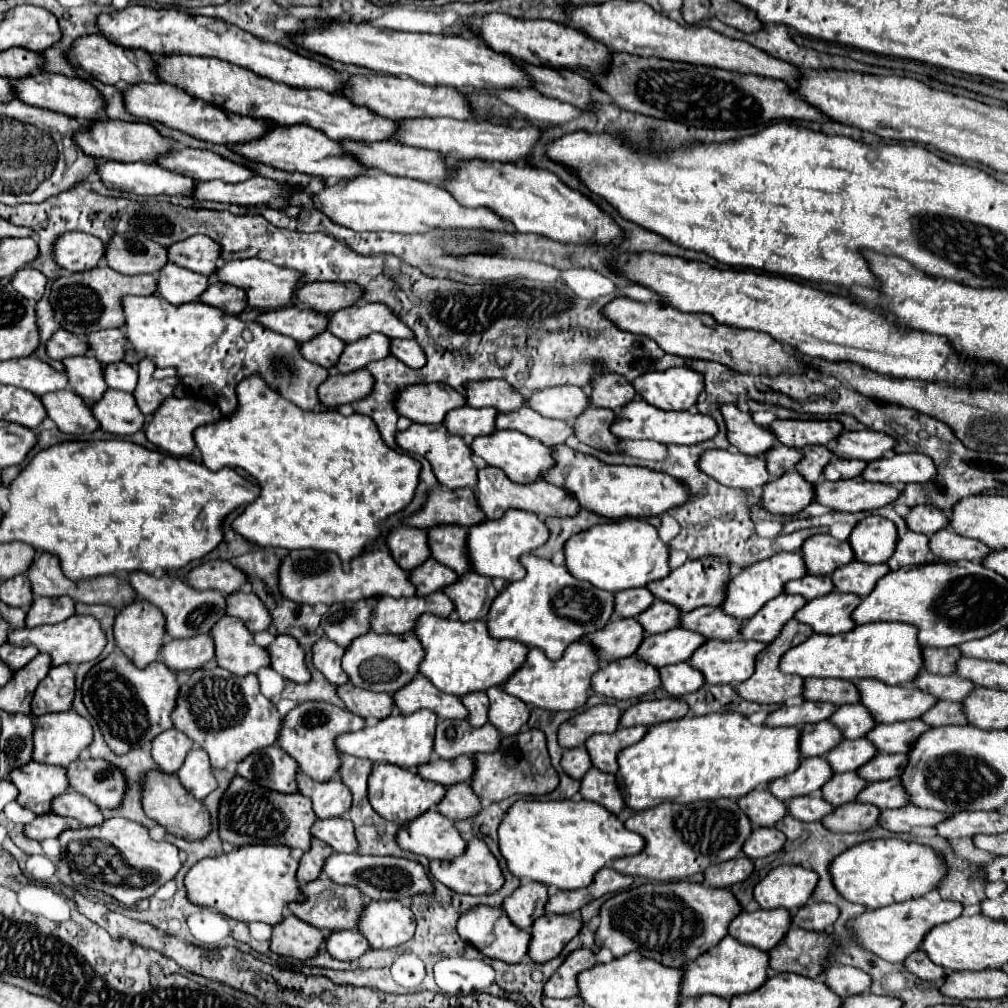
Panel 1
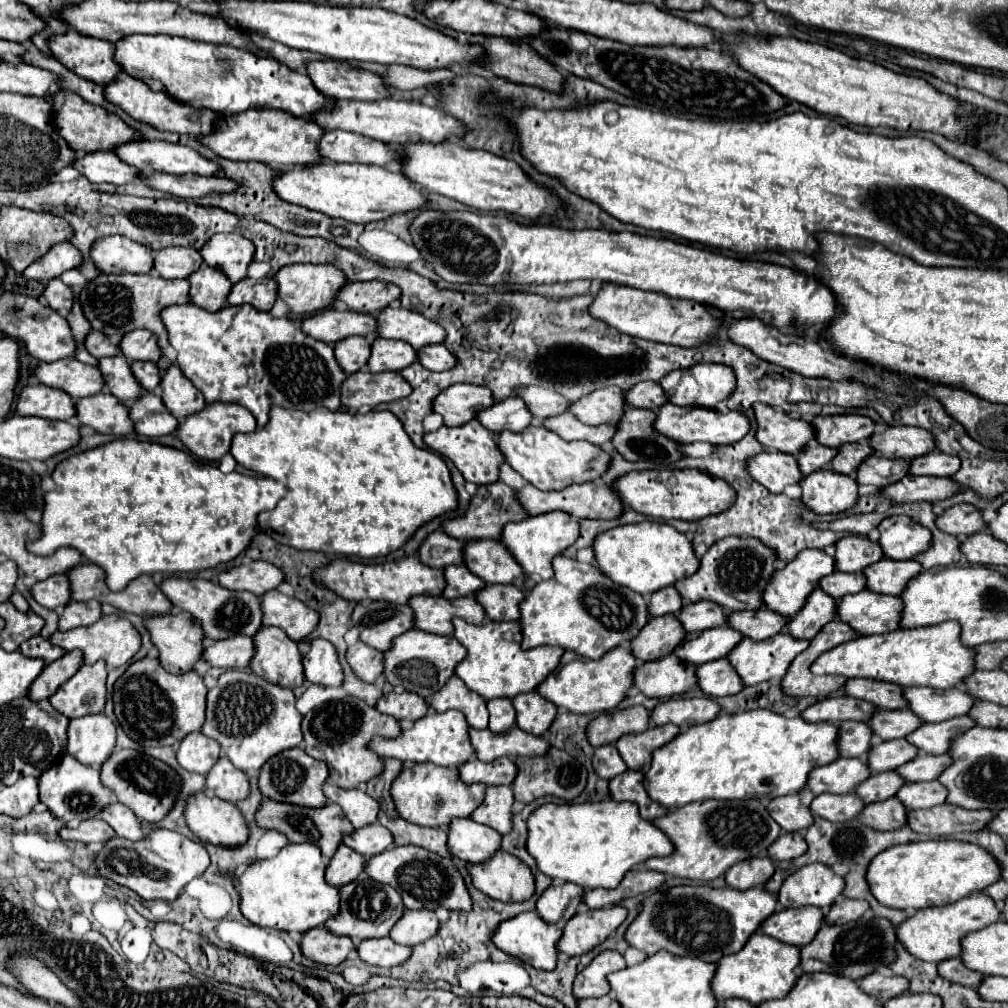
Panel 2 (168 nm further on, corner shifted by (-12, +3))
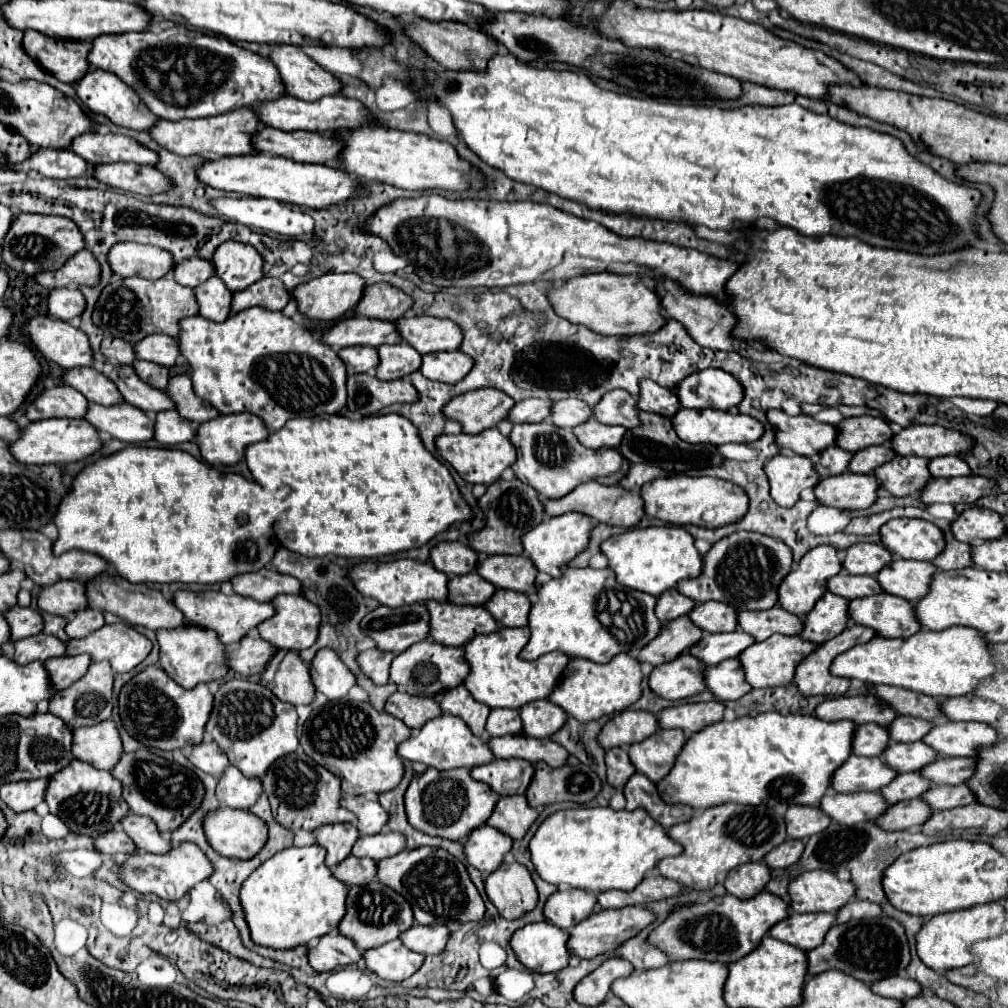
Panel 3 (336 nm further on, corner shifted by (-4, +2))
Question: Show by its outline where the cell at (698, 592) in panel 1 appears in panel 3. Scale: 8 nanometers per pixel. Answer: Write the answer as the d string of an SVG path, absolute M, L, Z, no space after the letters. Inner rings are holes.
M734 532L718 540L708 554L704 554L704 570L694 580L684 580L678 590L694 602L720 600L732 604L738 612L768 610L778 602L778 586L792 570L792 550L770 536L758 532Z

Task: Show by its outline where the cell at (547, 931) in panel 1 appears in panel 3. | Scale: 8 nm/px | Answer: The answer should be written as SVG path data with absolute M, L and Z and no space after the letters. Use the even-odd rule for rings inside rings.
M628 906L628 908L618 908L618 910L596 912L570 930L568 950L572 950L572 954L578 958L596 958L600 954L610 954L626 940L638 936L640 930L650 926L654 920L656 920L656 914L644 906L632 906L632 908Z

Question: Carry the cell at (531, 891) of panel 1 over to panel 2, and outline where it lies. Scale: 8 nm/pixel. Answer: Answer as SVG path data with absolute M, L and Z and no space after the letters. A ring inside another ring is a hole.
M552 883L536 901L536 913L546 923L564 923L568 921L580 903L584 889L574 883Z

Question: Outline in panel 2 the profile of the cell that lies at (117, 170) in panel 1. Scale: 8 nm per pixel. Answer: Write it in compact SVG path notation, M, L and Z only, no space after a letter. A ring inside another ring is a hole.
M96 151L88 155L80 155L74 167L92 183L112 183L112 185L126 185L140 177L140 169L134 165L126 165L118 159L112 151Z

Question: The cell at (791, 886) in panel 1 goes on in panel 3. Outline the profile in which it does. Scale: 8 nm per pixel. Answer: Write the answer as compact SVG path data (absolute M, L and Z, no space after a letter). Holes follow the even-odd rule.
M814 870L804 872L796 880L792 880L788 892L790 908L798 914L838 912L854 898L856 886L852 882L840 880L834 872Z

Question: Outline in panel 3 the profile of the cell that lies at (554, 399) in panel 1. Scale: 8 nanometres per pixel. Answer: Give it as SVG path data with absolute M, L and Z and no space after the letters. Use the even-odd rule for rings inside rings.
M610 390L604 394L604 398L592 408L594 418L598 418L604 424L620 424L624 428L636 428L640 426L638 418L638 406L636 398L626 390Z

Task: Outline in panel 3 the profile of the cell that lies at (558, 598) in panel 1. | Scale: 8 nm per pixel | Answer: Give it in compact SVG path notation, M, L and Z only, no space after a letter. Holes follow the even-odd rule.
M564 568L562 578L550 580L538 588L538 602L532 604L528 622L532 638L520 656L524 660L536 660L556 650L570 658L586 658L598 664L610 662L620 652L636 658L662 628L662 622L654 614L654 606L654 596L620 586L610 568Z

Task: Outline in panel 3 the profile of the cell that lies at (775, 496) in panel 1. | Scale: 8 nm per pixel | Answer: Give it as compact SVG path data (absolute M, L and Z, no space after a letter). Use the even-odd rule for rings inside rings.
M840 474L822 480L814 492L818 502L840 510L864 510L878 498L880 482L874 474Z

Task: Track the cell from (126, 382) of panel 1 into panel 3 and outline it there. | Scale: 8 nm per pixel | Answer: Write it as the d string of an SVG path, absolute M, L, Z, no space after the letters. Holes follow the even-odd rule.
M136 360L132 366L140 374L140 378L144 378L144 382L148 382L150 386L156 386L158 390L166 390L168 388L170 370L166 366L160 366L160 364L154 364L154 362L146 362L146 360Z

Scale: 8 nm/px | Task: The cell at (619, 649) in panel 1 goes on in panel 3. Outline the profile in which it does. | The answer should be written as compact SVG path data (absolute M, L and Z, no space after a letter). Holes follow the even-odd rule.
M680 616L662 626L658 638L640 650L638 660L650 662L652 666L672 662L680 654L688 652L696 642L700 642L702 634L704 632L688 616Z

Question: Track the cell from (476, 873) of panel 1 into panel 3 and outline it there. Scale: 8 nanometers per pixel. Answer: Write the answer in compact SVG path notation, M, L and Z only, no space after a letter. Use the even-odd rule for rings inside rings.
M518 862L500 866L500 870L484 878L484 884L490 902L506 920L520 918L522 914L530 912L538 902L536 884L532 882L526 866Z

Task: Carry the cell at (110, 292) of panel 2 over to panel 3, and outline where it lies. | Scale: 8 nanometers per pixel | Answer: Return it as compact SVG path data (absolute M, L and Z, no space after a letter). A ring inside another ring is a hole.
M164 276L160 280L144 280L144 278L114 278L100 294L100 300L94 310L96 326L100 326L106 334L124 338L132 344L138 344L140 338L150 334L180 334L180 320L198 314L198 302L192 288L180 286L172 276Z

